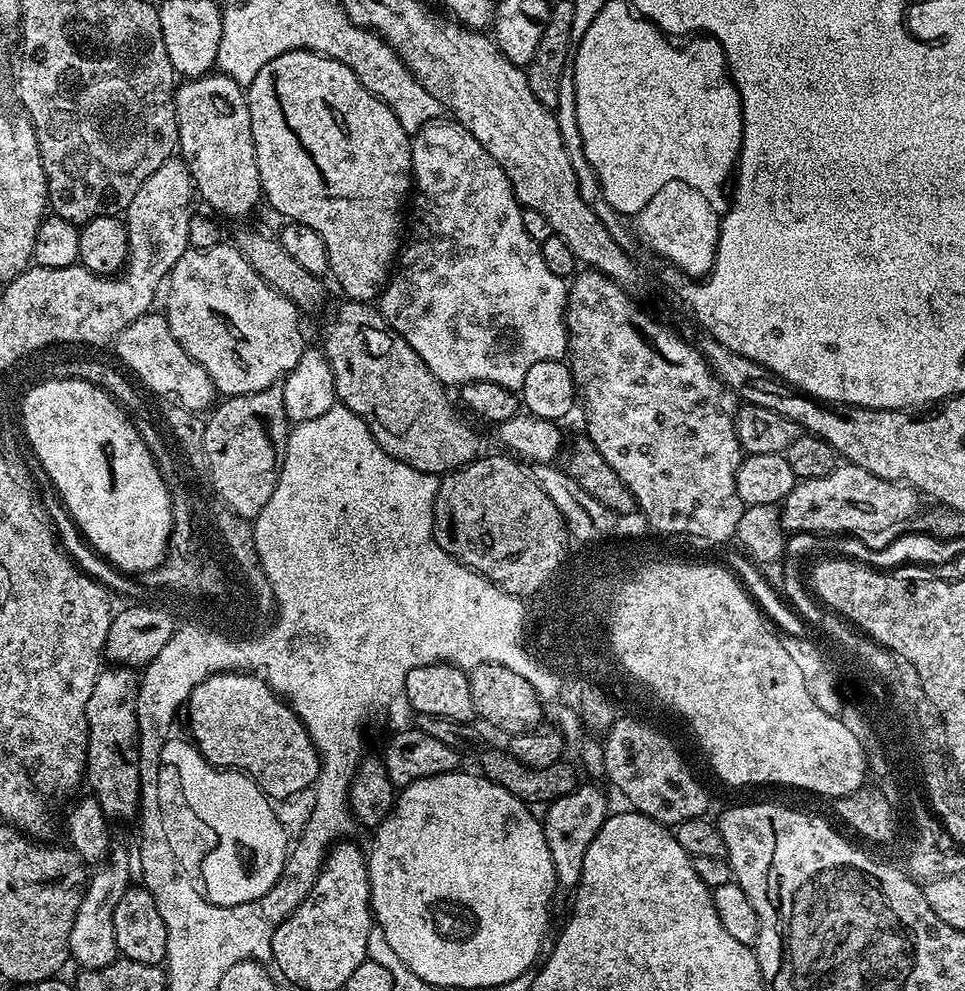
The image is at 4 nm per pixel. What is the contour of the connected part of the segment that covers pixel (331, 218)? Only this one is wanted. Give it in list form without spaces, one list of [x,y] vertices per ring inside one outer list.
[[[307,48],[287,52],[270,62],[266,62],[266,66],[262,66],[262,70],[258,70],[258,78],[254,78],[254,82],[247,85],[246,95],[248,109],[250,110],[250,130],[258,158],[260,190],[266,204],[268,200],[269,206],[274,211],[288,216],[284,218],[302,226],[310,226],[310,230],[316,231],[322,237],[322,242],[326,242],[328,272],[330,276],[336,279],[337,286],[345,292],[345,297],[348,300],[375,301],[384,291],[390,279],[394,261],[398,256],[398,249],[402,244],[402,239],[400,240],[400,207],[403,206],[404,199],[407,196],[409,199],[410,189],[414,184],[410,133],[402,130],[402,122],[398,122],[394,110],[390,110],[390,106],[386,106],[386,102],[382,102],[373,92],[366,90],[366,86],[362,86],[362,82],[358,82],[354,70],[350,70],[350,66],[346,66],[329,56],[324,56],[320,52],[309,52]]]

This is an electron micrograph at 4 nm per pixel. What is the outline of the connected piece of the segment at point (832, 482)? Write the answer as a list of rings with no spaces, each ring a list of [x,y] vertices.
[[[841,463],[826,478],[801,480],[790,490],[782,505],[782,523],[789,533],[840,532],[838,534],[862,534],[860,532],[884,532],[895,524],[911,521],[917,512],[921,511],[921,493],[908,484],[895,484],[893,480],[878,478],[870,474],[870,470],[862,470],[856,464]]]

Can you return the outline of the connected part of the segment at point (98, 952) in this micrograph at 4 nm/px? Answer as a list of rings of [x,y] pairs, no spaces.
[[[117,846],[109,851],[107,861],[101,863],[96,871],[89,875],[88,883],[84,886],[84,897],[74,912],[74,926],[70,926],[68,939],[71,959],[77,960],[81,969],[102,968],[118,956],[114,938],[114,906],[118,906],[118,898],[126,894],[132,872],[134,876],[133,865],[132,868],[128,865],[127,850]]]

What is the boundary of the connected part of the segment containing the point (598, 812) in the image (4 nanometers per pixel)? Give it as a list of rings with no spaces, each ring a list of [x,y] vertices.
[[[581,783],[573,792],[559,796],[547,805],[545,816],[542,816],[546,846],[550,850],[550,858],[554,862],[556,883],[561,889],[575,889],[580,883],[582,862],[586,858],[586,850],[590,850],[590,842],[598,834],[610,815],[608,800],[592,784]]]

